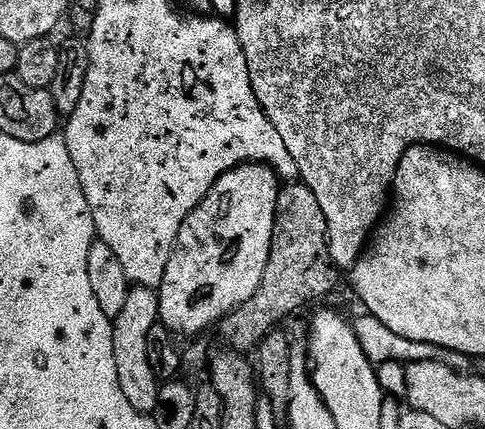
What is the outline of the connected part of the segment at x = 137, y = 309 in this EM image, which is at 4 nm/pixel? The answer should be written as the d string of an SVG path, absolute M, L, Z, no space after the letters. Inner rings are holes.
M132 286L125 309L113 321L113 357L117 361L117 381L121 381L121 393L133 409L153 413L157 409L161 380L149 365L149 332L159 323L159 296L152 288Z

